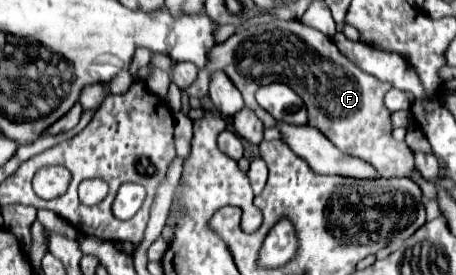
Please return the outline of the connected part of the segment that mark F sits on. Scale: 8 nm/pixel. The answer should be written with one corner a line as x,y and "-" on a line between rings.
269,21
237,31
227,41
217,43
211,49
207,69
199,71
199,77
185,89
185,93
189,97
205,97
209,73
213,69
227,71
241,95
251,87
251,83
257,85
257,81
259,85
289,85
305,101
309,123
317,127
339,151
371,163
379,175
407,177
413,169
411,149
391,137
391,119
387,107
383,105
383,97
391,85
347,61
339,53
337,45
317,29
303,25
301,21

